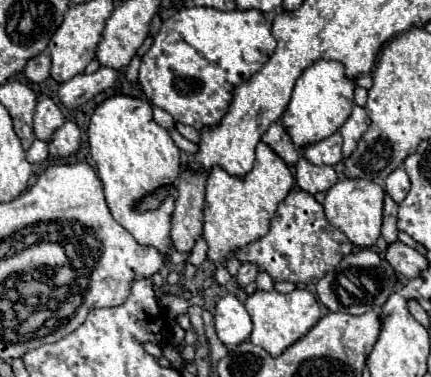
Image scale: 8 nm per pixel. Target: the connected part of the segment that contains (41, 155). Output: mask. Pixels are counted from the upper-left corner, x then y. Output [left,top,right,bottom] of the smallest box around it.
[26,140,48,162]

